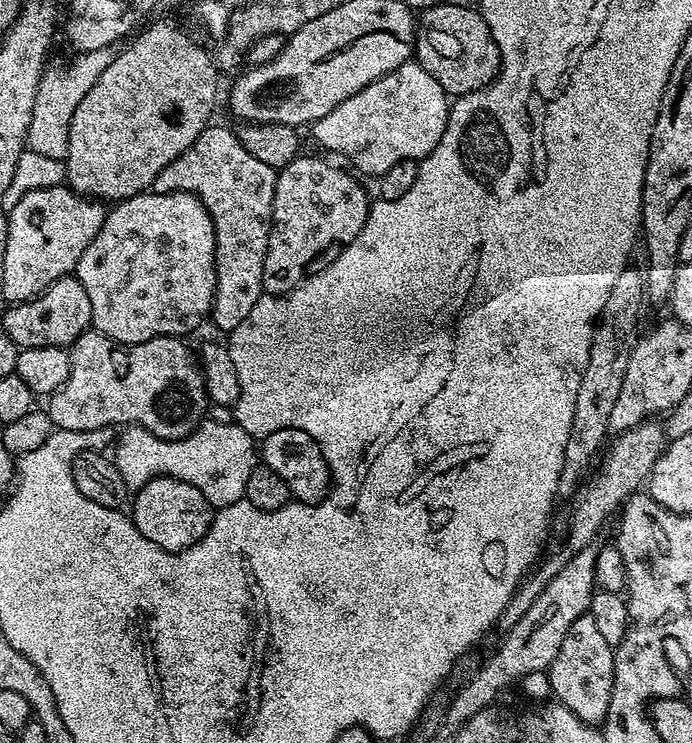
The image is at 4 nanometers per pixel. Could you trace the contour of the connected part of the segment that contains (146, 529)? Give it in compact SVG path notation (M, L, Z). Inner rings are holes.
M159 476L146 482L146 486L135 489L130 500L130 515L136 529L150 538L154 546L162 546L167 552L184 552L206 534L212 524L214 509L206 498L202 498L202 490L194 490L190 482Z

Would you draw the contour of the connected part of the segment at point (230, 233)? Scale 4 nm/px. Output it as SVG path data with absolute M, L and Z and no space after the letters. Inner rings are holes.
M209 126L190 145L182 155L174 158L158 178L154 178L151 191L158 194L167 192L193 192L206 206L216 231L216 293L210 313L211 323L216 323L224 334L233 332L242 321L249 316L254 302L265 295L262 282L262 270L266 262L268 239L272 229L272 203L274 202L274 186L277 169L266 166L266 162L258 162L246 146L237 138L235 131L228 128Z

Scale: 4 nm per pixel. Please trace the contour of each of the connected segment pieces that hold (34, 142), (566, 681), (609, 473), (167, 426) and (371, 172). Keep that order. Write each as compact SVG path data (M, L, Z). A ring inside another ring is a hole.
M113 45L95 48L92 51L77 53L74 60L64 69L49 67L39 82L35 95L34 111L27 128L26 146L38 154L63 161L69 150L69 124L75 110L98 77L116 57Z
M587 614L578 618L578 622L570 626L570 631L558 650L558 658L554 658L547 670L555 699L578 714L582 722L593 726L603 725L614 690L615 657L614 646L606 642L606 637L597 629L594 618Z
M655 419L645 420L644 423L619 433L613 439L616 441L613 442L612 449L610 449L610 444L607 451L603 453L604 461L602 461L603 456L599 461L601 464L600 469L596 472L596 477L588 485L586 485L587 483L583 485L584 493L582 493L583 488L579 493L580 501L577 502L576 509L573 510L572 517L568 520L568 537L564 540L564 549L554 553L553 556L545 555L539 561L538 567L529 571L528 575L520 581L519 586L516 587L516 593L512 595L510 602L506 602L506 610L502 610L502 614L496 620L495 627L500 628L501 633L509 632L514 626L518 626L522 614L526 614L526 610L530 610L530 606L534 606L534 598L538 598L538 594L542 594L542 590L546 590L550 578L554 578L554 574L558 574L558 570L562 570L562 566L566 566L572 553L581 552L583 548L589 547L593 543L592 539L599 534L600 527L611 518L612 511L614 511L614 516L614 513L629 496L637 495L647 485L648 476L654 470L654 462L658 462L658 458L666 446L665 425L656 423Z
M95 330L83 332L71 344L70 374L66 382L46 400L46 411L59 430L89 432L99 428L141 424L150 434L163 440L189 436L205 419L209 407L204 391L204 374L194 352L174 336L155 336L141 344L119 344Z
M409 62L398 66L398 70L370 82L370 86L358 90L354 98L346 98L342 106L334 106L330 114L326 114L325 118L311 125L310 132L313 132L315 140L326 151L337 152L342 159L349 160L357 173L365 172L372 178L379 178L386 174L386 170L390 170L390 166L394 166L394 162L399 160L419 162L430 154L430 150L434 150L434 146L438 146L446 130L449 107L450 97L442 90L442 86L438 86L436 79L426 74L426 70L422 70L420 64Z

